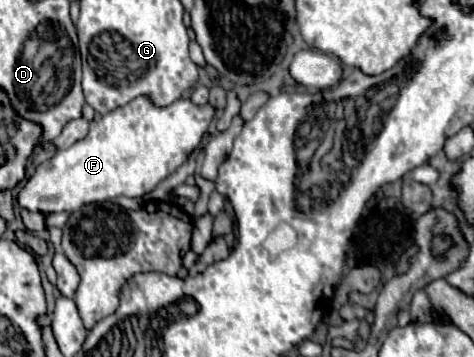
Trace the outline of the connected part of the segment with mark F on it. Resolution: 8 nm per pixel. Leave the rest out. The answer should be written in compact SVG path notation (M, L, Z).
M137 97L131 103L99 117L91 123L89 135L69 149L59 149L51 161L41 163L31 179L23 185L19 191L19 207L27 211L37 213L61 213L61 211L75 211L87 203L101 203L115 199L119 195L125 197L143 197L145 193L151 193L167 175L171 175L185 159L191 155L191 151L199 145L201 135L209 129L209 123L215 115L215 109L207 103L203 107L193 105L189 99L179 99L169 107L155 107L147 97Z

